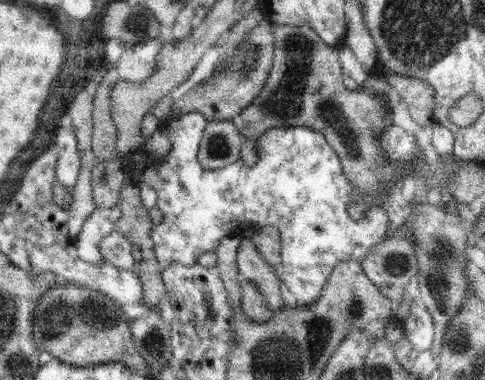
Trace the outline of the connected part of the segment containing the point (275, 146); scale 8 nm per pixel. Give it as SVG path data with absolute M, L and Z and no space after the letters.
M196 111L178 116L174 120L168 119L164 125L168 131L170 149L165 155L153 157L139 148L122 156L132 182L147 184L156 190L157 208L163 213L163 220L153 226L151 238L154 256L163 268L170 264L196 264L199 256L218 248L220 240L239 236L242 232L240 227L245 222L256 231L272 226L278 228L281 239L282 269L278 276L291 292L293 303L306 306L322 296L322 287L326 285L338 263L348 260L360 262L370 254L375 245L385 240L388 232L402 227L414 214L411 203L402 193L405 177L400 177L386 183L384 191L380 193L381 206L366 193L358 195L365 207L365 216L361 220L353 220L349 216L349 203L356 199L356 194L360 194L360 191L342 172L340 159L325 136L309 126L282 126L266 130L256 140L258 161L254 166L244 165L244 161L238 159L219 169L205 169L200 165L197 154L206 124L207 118Z

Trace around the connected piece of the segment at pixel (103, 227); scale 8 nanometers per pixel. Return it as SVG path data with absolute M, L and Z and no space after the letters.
M96 210L75 241L78 256L90 264L104 264L104 255L100 253L99 245L112 230L115 230L115 224L108 220L106 213Z

